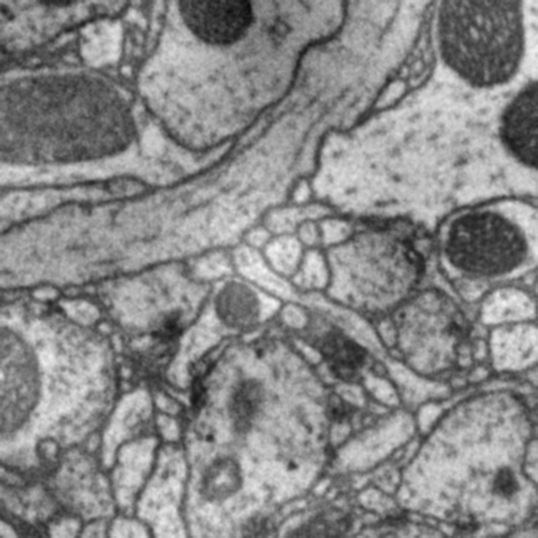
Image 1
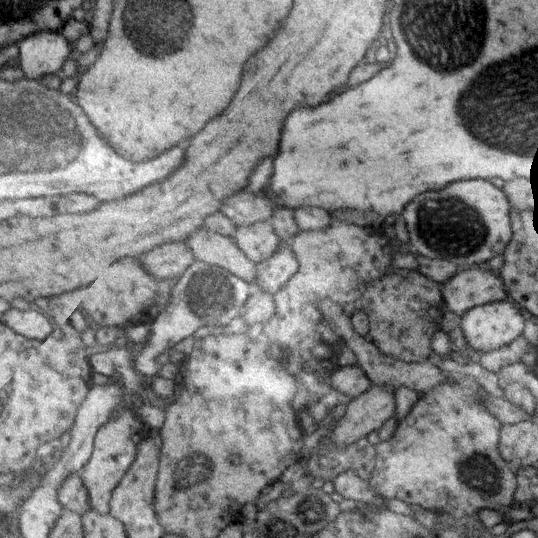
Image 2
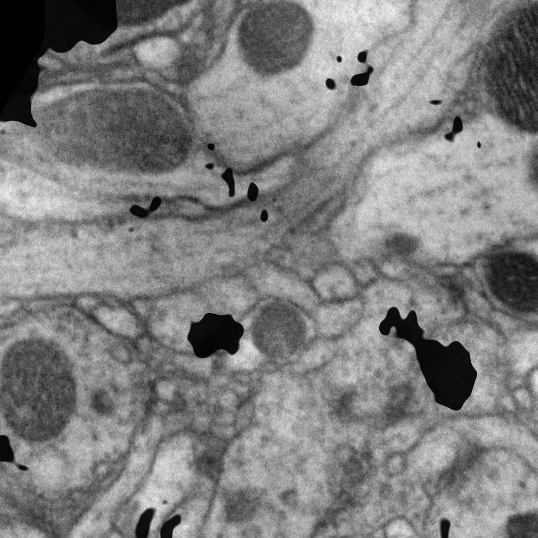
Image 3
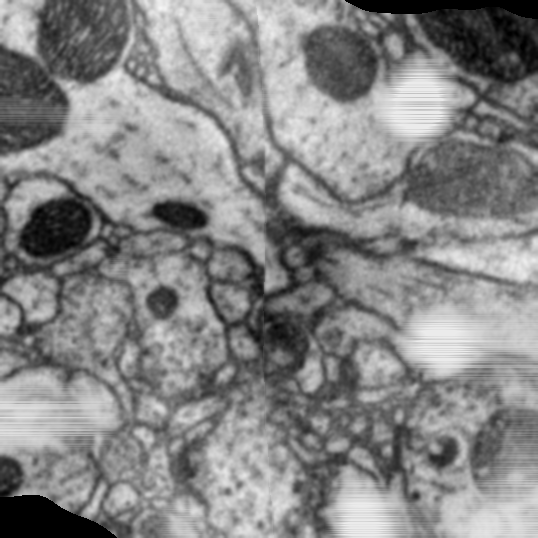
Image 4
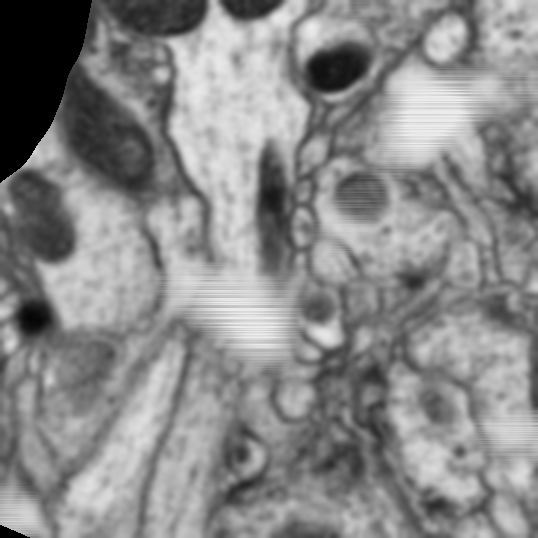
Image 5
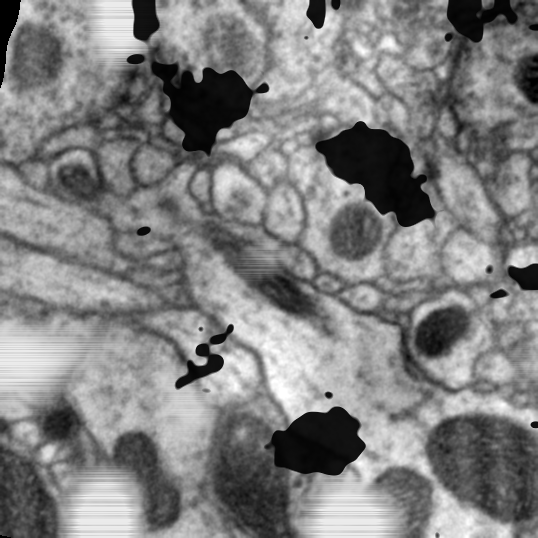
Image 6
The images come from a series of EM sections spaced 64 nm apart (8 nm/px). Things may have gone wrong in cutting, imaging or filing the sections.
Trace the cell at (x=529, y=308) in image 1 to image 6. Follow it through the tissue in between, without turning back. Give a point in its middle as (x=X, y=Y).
(x=465, y=257)

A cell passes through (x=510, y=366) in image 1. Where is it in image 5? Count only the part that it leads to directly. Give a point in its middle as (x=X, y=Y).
(x=446, y=42)

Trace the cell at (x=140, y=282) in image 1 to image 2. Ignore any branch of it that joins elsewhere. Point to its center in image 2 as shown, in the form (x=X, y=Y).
(x=123, y=295)

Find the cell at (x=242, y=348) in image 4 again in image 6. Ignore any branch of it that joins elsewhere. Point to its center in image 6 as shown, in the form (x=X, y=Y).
(x=269, y=167)

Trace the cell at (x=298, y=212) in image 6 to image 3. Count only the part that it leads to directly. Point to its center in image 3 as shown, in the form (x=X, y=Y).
(x=335, y=319)

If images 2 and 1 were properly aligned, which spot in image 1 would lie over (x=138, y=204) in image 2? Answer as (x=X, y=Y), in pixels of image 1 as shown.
(x=190, y=191)

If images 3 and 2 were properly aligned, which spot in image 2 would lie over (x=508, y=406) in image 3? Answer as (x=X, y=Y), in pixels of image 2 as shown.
(x=443, y=349)

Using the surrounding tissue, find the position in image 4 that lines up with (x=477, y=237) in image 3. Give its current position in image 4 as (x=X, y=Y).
(x=100, y=193)

